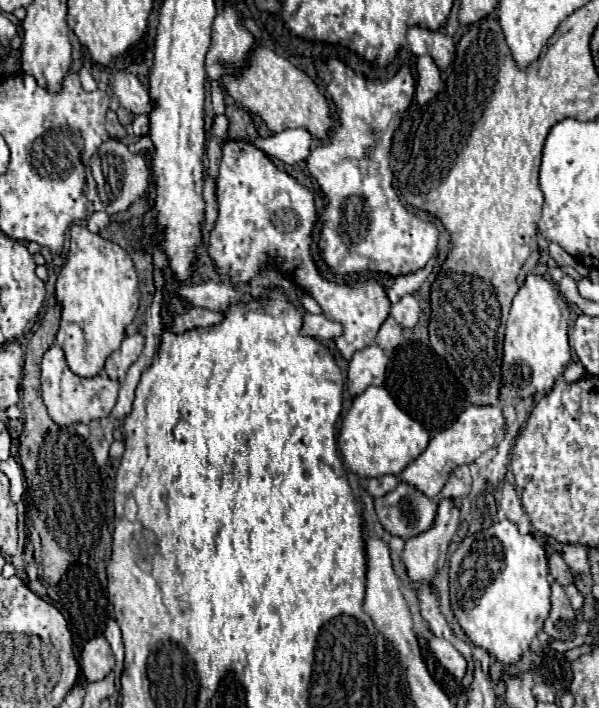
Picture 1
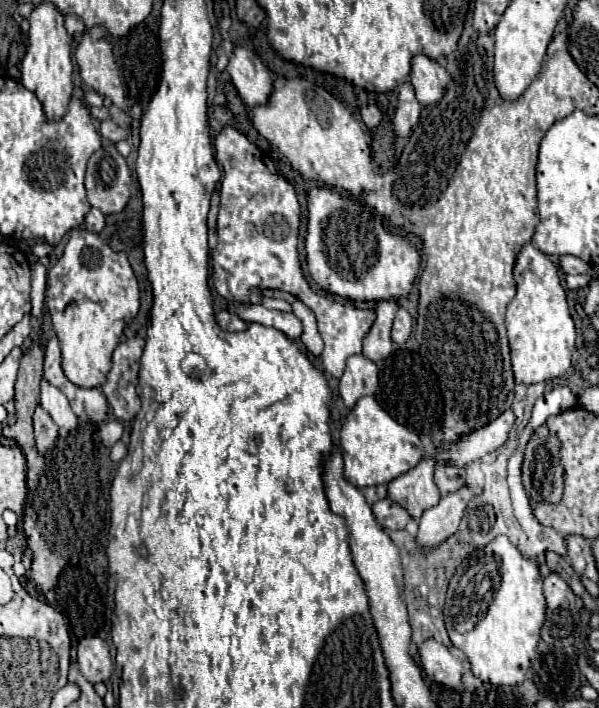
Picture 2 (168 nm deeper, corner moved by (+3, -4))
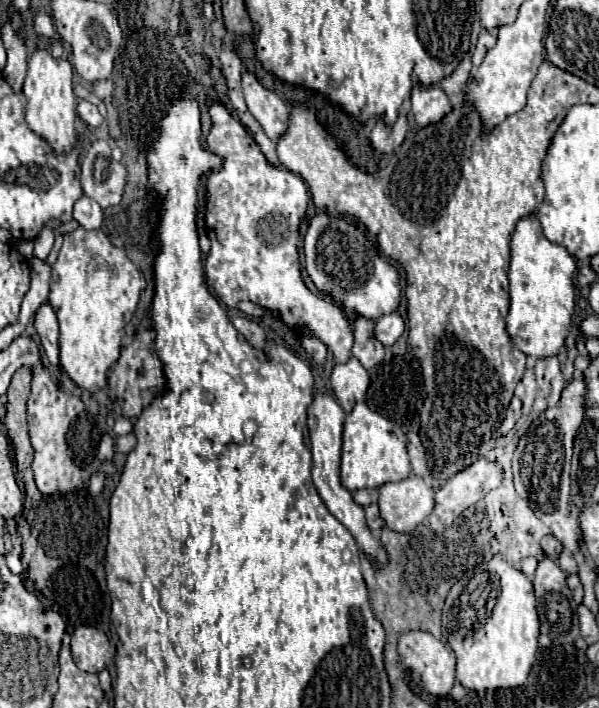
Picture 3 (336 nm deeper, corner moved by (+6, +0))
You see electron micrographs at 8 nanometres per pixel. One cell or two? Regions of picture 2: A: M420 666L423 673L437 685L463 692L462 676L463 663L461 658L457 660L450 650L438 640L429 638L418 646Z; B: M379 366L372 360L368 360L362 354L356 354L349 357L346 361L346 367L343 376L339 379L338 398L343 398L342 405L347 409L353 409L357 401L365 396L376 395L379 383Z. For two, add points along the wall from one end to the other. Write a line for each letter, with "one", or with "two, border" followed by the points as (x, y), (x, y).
A: one
B: one

